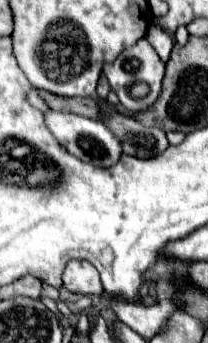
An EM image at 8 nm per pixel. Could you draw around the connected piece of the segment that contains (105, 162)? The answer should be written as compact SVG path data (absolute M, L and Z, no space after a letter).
M48 110L44 112L44 122L48 126L48 130L52 132L52 136L76 158L94 164L98 168L110 168L118 162L122 148L118 138L100 122L100 120L88 120L86 116L76 116L76 114L64 114L64 112L56 112L56 110Z

